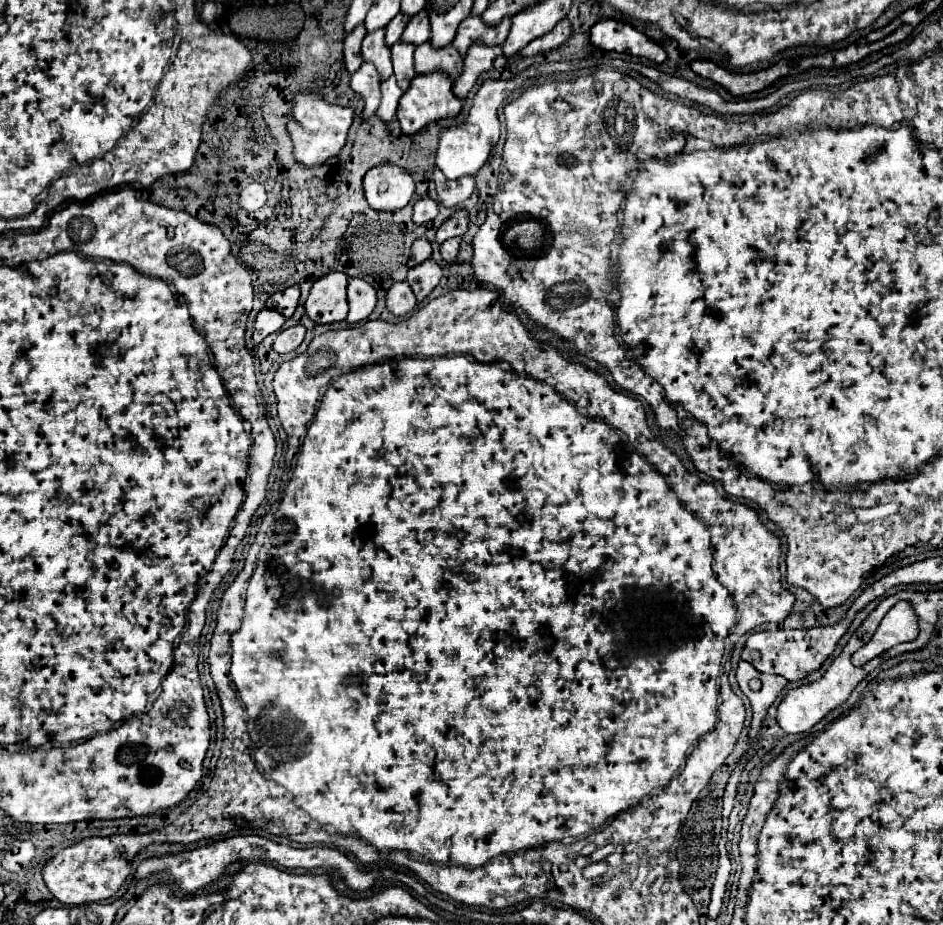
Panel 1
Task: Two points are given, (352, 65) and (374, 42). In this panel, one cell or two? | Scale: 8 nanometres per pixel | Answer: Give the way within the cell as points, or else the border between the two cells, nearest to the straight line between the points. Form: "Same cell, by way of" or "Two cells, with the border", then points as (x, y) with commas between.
Two cells, with the border (364, 62), (364, 58), (362, 57), (361, 52), (361, 46), (362, 41), (364, 40), (364, 37), (367, 35), (367, 33)

